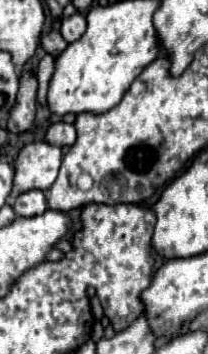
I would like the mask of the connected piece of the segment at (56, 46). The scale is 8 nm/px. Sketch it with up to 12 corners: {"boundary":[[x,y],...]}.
{"boundary":[[59,31],[41,35],[49,55],[59,57],[69,43]]}

